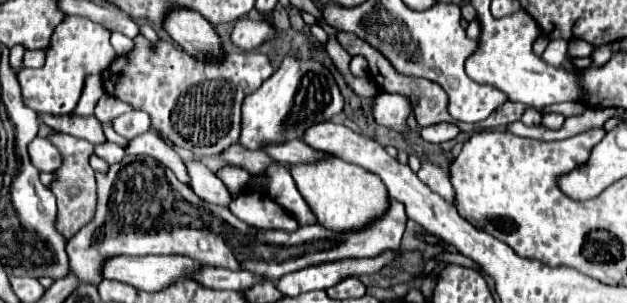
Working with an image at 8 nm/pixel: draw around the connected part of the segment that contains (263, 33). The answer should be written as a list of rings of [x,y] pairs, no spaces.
[[[238,20],[232,34],[230,42],[238,46],[244,52],[256,50],[260,44],[272,40],[276,36],[276,30],[262,20]]]

